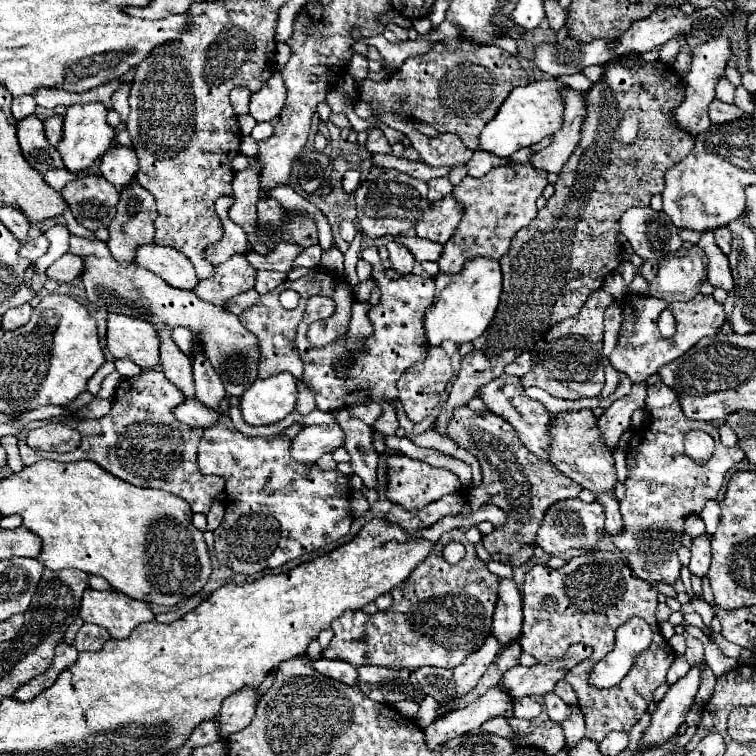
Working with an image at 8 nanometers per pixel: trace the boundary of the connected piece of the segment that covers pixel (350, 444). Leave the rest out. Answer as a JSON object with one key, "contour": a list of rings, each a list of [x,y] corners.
{"contour":[[[339,408],[333,412],[337,422],[341,424],[347,438],[347,452],[351,456],[353,474],[357,474],[367,488],[377,488],[377,462],[379,454],[373,448],[373,428],[363,420],[353,418],[347,408]]]}

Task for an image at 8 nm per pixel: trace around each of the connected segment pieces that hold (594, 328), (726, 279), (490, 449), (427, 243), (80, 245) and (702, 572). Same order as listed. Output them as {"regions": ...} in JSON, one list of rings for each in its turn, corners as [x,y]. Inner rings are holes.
{"regions":[[[[605,290],[593,292],[581,312],[573,318],[555,324],[533,348],[533,370],[521,378],[523,388],[537,386],[549,392],[553,398],[579,400],[585,396],[599,396],[603,390],[603,314],[613,302],[613,296]]],[[[703,232],[701,234],[699,248],[703,248],[707,258],[709,258],[709,276],[707,276],[707,280],[715,288],[723,288],[727,292],[733,292],[733,276],[731,276],[731,270],[729,270],[729,260],[719,250],[719,246],[715,244],[713,232]]],[[[457,408],[455,416],[451,416],[451,424],[447,424],[447,436],[455,440],[461,448],[475,454],[481,464],[483,480],[475,488],[465,488],[467,504],[473,510],[477,510],[481,504],[493,504],[507,512],[507,524],[483,536],[485,550],[495,562],[503,562],[509,566],[527,564],[533,558],[533,542],[547,508],[557,500],[577,498],[583,488],[563,476],[549,462],[539,460],[535,454],[527,452],[527,448],[523,448],[521,440],[515,436],[511,424],[491,412]]],[[[395,236],[395,242],[407,246],[411,250],[411,254],[415,256],[415,260],[419,260],[419,262],[423,262],[423,260],[437,262],[439,260],[439,254],[443,254],[443,246],[441,244],[435,244],[433,240],[419,240],[417,236],[415,238]]],[[[71,236],[69,250],[85,260],[85,272],[81,274],[81,280],[85,284],[89,302],[113,314],[135,316],[141,320],[145,318],[155,326],[189,328],[193,336],[199,340],[203,356],[207,356],[211,366],[221,376],[221,382],[229,396],[241,396],[247,390],[247,386],[257,380],[257,362],[259,362],[257,338],[241,326],[235,314],[229,314],[221,306],[201,300],[195,292],[167,286],[163,280],[159,280],[159,276],[155,276],[153,272],[147,272],[137,264],[125,266],[115,262],[105,242]]],[[[703,534],[699,538],[693,540],[693,546],[691,546],[691,564],[689,564],[689,572],[693,576],[707,576],[707,570],[709,570],[709,564],[711,564],[711,544],[709,544],[709,538]]]]}

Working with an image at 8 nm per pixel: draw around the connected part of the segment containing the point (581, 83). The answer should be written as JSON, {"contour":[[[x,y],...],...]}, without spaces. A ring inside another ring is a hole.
{"contour":[[[571,74],[571,76],[561,76],[559,80],[563,80],[565,84],[571,84],[573,90],[579,90],[579,92],[587,92],[587,88],[593,86],[593,82],[585,76],[585,74]]]}

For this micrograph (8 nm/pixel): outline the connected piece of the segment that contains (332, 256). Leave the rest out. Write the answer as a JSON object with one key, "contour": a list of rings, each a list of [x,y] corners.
{"contour":[[[333,246],[329,252],[323,252],[321,256],[321,266],[327,270],[333,270],[335,274],[343,272],[343,254],[337,246]]]}

